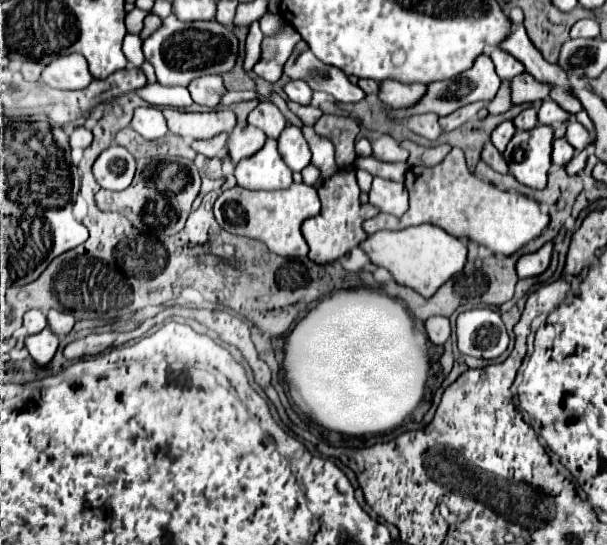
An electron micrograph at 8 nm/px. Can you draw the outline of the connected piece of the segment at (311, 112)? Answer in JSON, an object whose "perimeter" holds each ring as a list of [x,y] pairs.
{"perimeter":[[[288,101],[288,107],[290,107],[290,111],[294,109],[294,113],[306,123],[306,125],[314,125],[316,121],[318,121],[318,117],[322,115],[322,111],[318,109],[318,107],[312,107],[312,105],[298,105],[298,103],[292,103],[292,101]]]}

